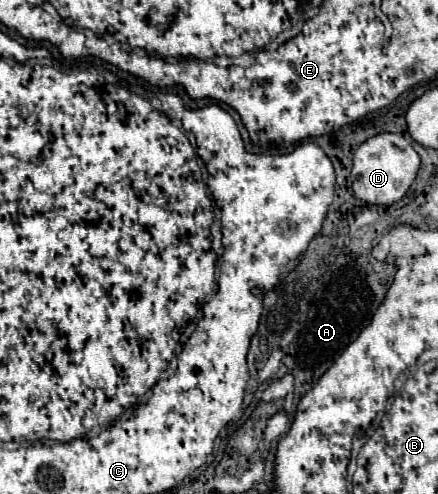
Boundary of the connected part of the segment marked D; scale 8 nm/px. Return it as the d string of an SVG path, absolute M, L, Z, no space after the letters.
M378 134L360 144L358 150L354 152L352 190L356 198L362 202L390 206L406 194L406 190L416 178L418 168L420 168L420 156L402 134Z

